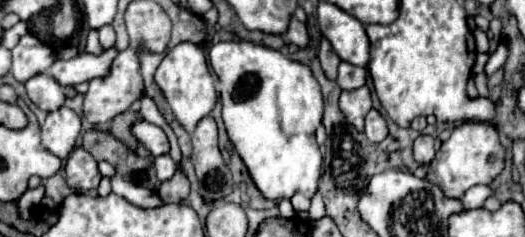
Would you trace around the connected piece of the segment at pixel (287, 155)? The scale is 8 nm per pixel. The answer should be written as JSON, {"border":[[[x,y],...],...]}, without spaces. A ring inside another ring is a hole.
{"border":[[[245,40],[213,44],[209,62],[217,74],[229,140],[259,192],[267,200],[291,198],[297,192],[311,198],[317,192],[323,162],[315,142],[315,130],[323,118],[323,96],[311,68],[275,48]]]}

